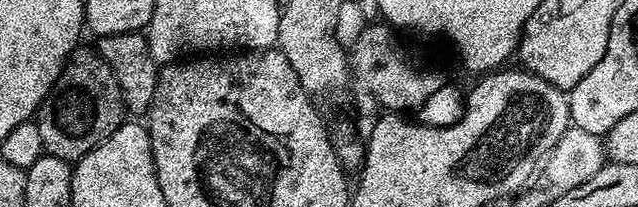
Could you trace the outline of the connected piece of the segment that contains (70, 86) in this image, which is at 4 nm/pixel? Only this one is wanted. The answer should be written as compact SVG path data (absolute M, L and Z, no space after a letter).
M78 47L74 51L65 69L59 74L55 86L49 92L48 98L42 102L41 107L35 113L35 119L39 126L39 135L43 137L45 152L50 156L58 156L70 162L82 160L96 144L103 142L123 122L121 115L126 115L127 109L121 99L119 82L107 66L107 62L92 47Z

